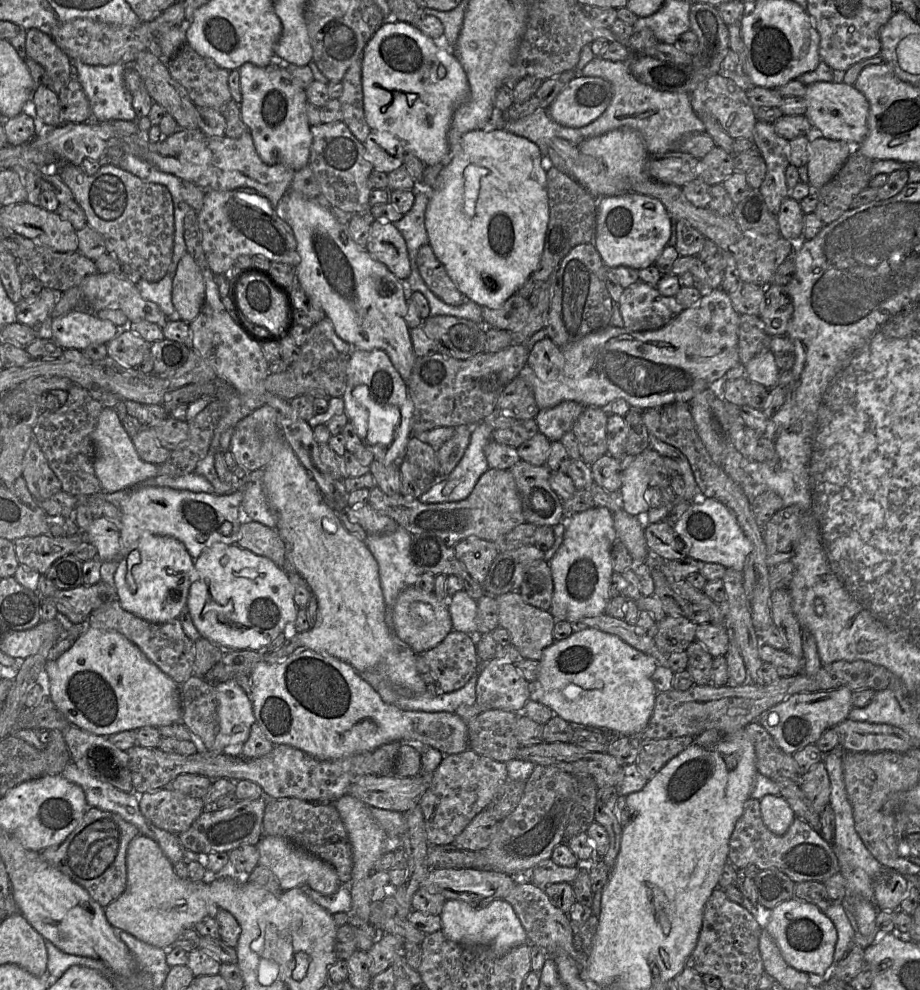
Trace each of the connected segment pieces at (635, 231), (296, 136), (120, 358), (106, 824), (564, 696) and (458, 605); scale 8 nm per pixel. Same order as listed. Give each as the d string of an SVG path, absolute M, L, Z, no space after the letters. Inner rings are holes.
M636 192L598 198L596 229L593 245L606 267L616 269L620 266L642 270L655 265L656 260L667 246L671 236L672 219L663 203L651 196Z
M279 58L268 67L245 63L239 69L241 117L250 131L256 151L268 165L282 164L294 171L309 163L312 133L307 116L305 89L293 85Z
M122 328L119 334L107 343L107 354L124 367L135 368L141 362L150 343L130 329Z
M88 807L79 825L64 842L39 854L43 861L80 885L93 901L105 908L126 889L126 853L129 843L138 835L138 829L119 815Z
M590 627L575 630L568 638L554 641L543 650L537 679L543 693L538 702L574 727L601 728L608 733L632 736L646 728L653 714L658 694L653 682L656 668L655 658L632 647L617 635Z
M461 590L448 598L448 609L454 631L467 634L478 632L477 627L478 600L473 599L465 590Z

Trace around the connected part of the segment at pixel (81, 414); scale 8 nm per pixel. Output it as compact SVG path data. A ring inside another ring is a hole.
M72 384L67 392L68 399L59 409L41 412L33 429L33 437L61 482L63 491L74 497L99 494L102 488L94 471L92 433L104 406L78 384Z

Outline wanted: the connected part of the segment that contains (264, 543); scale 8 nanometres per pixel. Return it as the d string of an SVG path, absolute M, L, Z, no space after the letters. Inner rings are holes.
M252 520L242 523L236 544L272 560L284 570L286 546L276 529Z

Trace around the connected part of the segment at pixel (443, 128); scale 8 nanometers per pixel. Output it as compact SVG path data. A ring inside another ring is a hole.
M401 21L384 22L363 50L362 89L365 117L372 131L392 134L406 152L414 154L427 166L446 162L447 136L453 114L469 95L466 73L449 47L438 45L414 25Z

